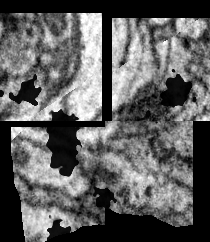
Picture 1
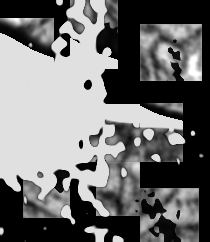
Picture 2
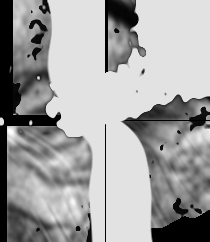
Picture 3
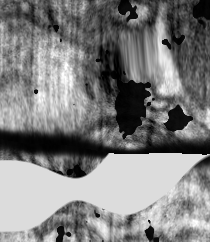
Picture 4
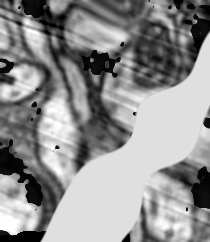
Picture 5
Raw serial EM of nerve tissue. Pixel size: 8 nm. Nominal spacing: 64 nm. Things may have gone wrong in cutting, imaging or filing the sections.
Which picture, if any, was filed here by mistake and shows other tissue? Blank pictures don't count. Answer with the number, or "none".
5

